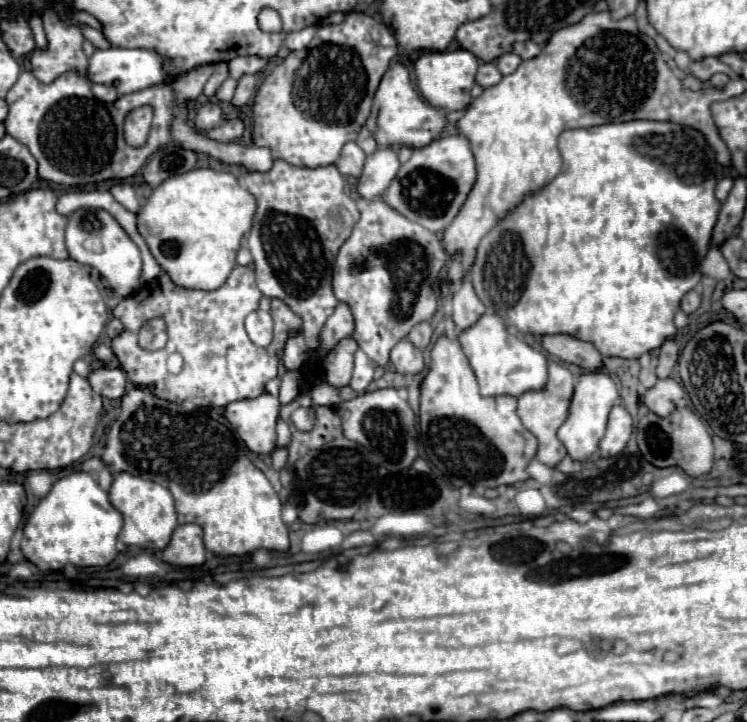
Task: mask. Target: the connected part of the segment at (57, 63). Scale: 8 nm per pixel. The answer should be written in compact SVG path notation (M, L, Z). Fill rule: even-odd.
M46 6L42 10L42 20L44 20L44 32L46 32L46 40L48 40L48 46L46 50L40 50L40 48L34 48L32 56L30 56L30 62L32 62L32 72L38 80L42 82L52 82L56 80L58 76L62 76L64 72L78 72L80 76L86 76L86 70L88 70L88 56L84 54L82 50L82 42L84 42L84 36L80 32L80 28L76 24L64 24L60 14L56 12L54 6Z

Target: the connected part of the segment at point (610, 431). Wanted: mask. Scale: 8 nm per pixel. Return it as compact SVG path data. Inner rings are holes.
M618 404L608 414L606 432L598 444L600 456L608 458L608 456L620 454L622 448L626 446L630 434L632 434L632 416L628 414L628 410L624 406Z

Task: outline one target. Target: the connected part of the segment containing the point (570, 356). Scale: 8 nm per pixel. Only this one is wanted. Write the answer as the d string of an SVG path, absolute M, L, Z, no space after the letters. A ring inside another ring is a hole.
M546 334L540 336L542 346L558 360L578 364L584 370L598 370L602 366L602 354L592 342L584 342L570 334Z

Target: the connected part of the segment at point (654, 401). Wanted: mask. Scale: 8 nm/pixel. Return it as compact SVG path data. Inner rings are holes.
M664 378L646 390L642 400L650 412L656 412L658 416L668 416L682 400L682 396L684 386L680 382L674 382L674 378Z

